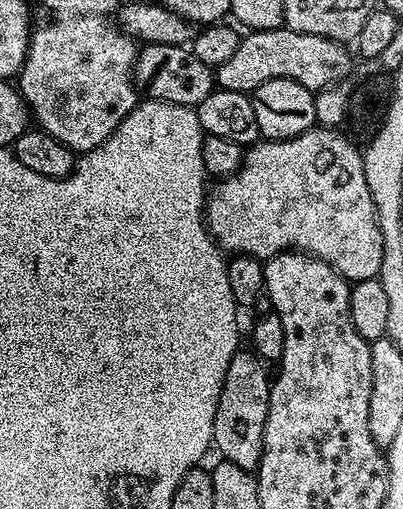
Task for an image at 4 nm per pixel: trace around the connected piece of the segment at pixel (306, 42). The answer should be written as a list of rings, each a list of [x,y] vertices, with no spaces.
[[[285,26],[250,30],[239,39],[236,54],[216,69],[216,84],[227,92],[251,94],[269,79],[291,79],[308,89],[321,90],[343,79],[342,48],[341,43]]]

